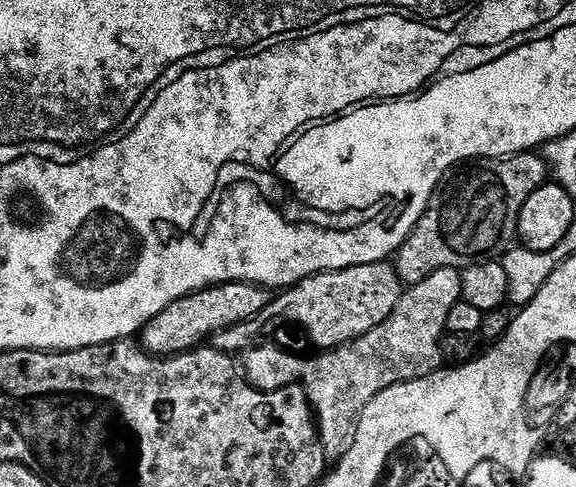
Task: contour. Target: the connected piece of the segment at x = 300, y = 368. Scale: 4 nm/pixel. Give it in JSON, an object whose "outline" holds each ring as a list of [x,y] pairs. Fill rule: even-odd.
{"outline":[[[455,268],[435,270],[435,274],[423,278],[423,282],[408,285],[395,310],[391,310],[389,317],[375,326],[375,330],[338,348],[313,354],[317,356],[310,360],[292,356],[281,348],[250,348],[243,356],[244,379],[263,392],[290,386],[304,388],[305,397],[313,407],[326,461],[336,462],[349,447],[361,412],[376,396],[396,384],[430,376],[442,367],[441,336],[446,335],[447,314],[451,314],[451,306],[461,299],[460,271]]]}

